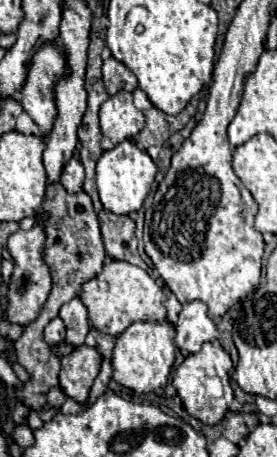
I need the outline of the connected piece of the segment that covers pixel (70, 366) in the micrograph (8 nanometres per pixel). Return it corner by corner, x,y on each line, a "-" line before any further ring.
80,345
70,355
62,357
60,369
60,387
66,397
84,403
88,399
90,387
100,371
100,353
94,347

